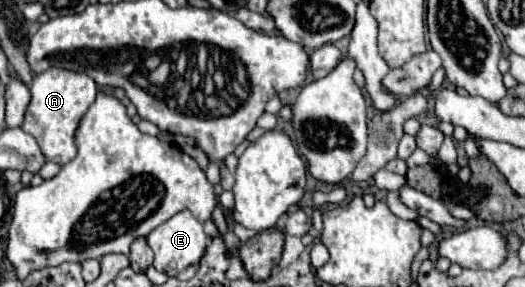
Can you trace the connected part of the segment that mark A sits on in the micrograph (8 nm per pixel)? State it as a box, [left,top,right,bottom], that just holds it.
[22,68,98,166]

